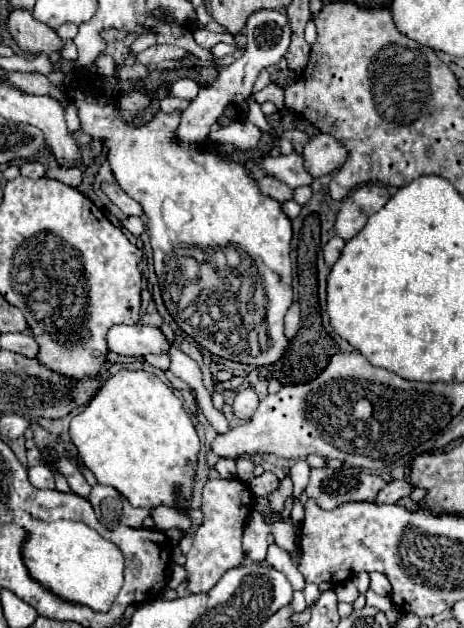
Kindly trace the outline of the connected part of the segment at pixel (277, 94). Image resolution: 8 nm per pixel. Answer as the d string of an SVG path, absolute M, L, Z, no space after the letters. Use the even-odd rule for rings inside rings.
M269 84L269 86L265 86L261 92L257 92L257 94L253 94L253 98L259 102L259 104L263 104L263 102L273 102L279 110L285 110L285 96L283 96L283 88L281 86L277 86L277 84Z

